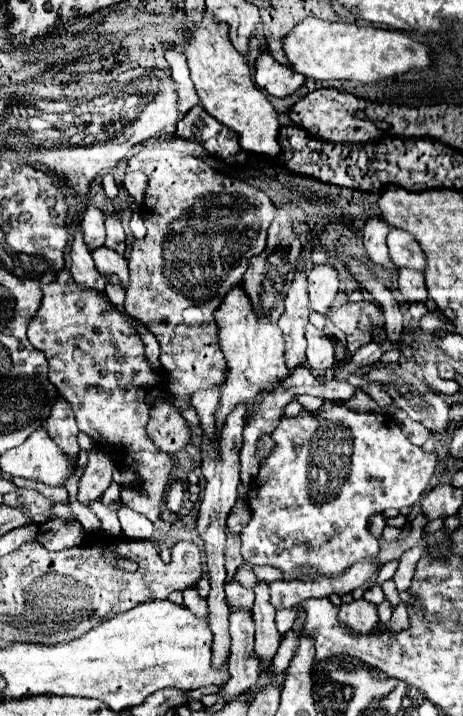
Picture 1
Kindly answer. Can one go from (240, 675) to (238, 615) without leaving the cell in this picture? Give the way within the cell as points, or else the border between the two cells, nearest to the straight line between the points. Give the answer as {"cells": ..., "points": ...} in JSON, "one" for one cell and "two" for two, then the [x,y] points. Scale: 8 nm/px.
{"cells":"one","points":[[240,645]]}

